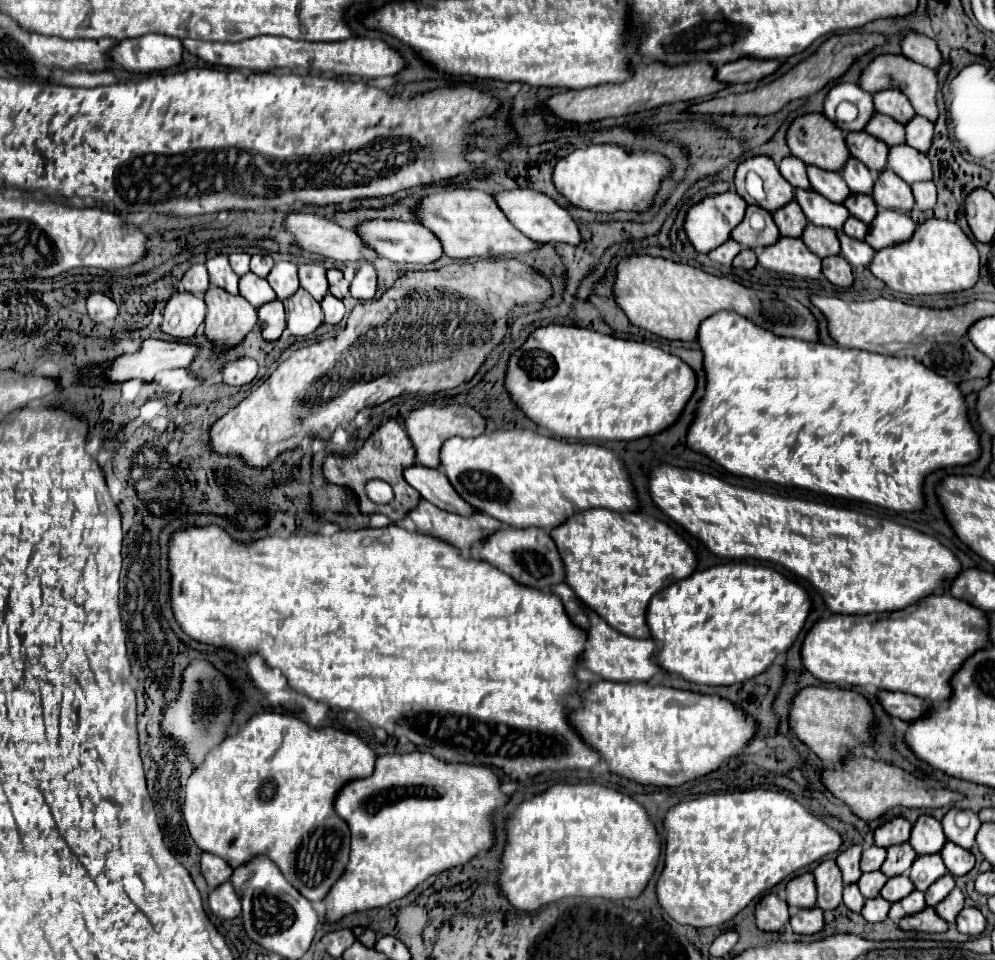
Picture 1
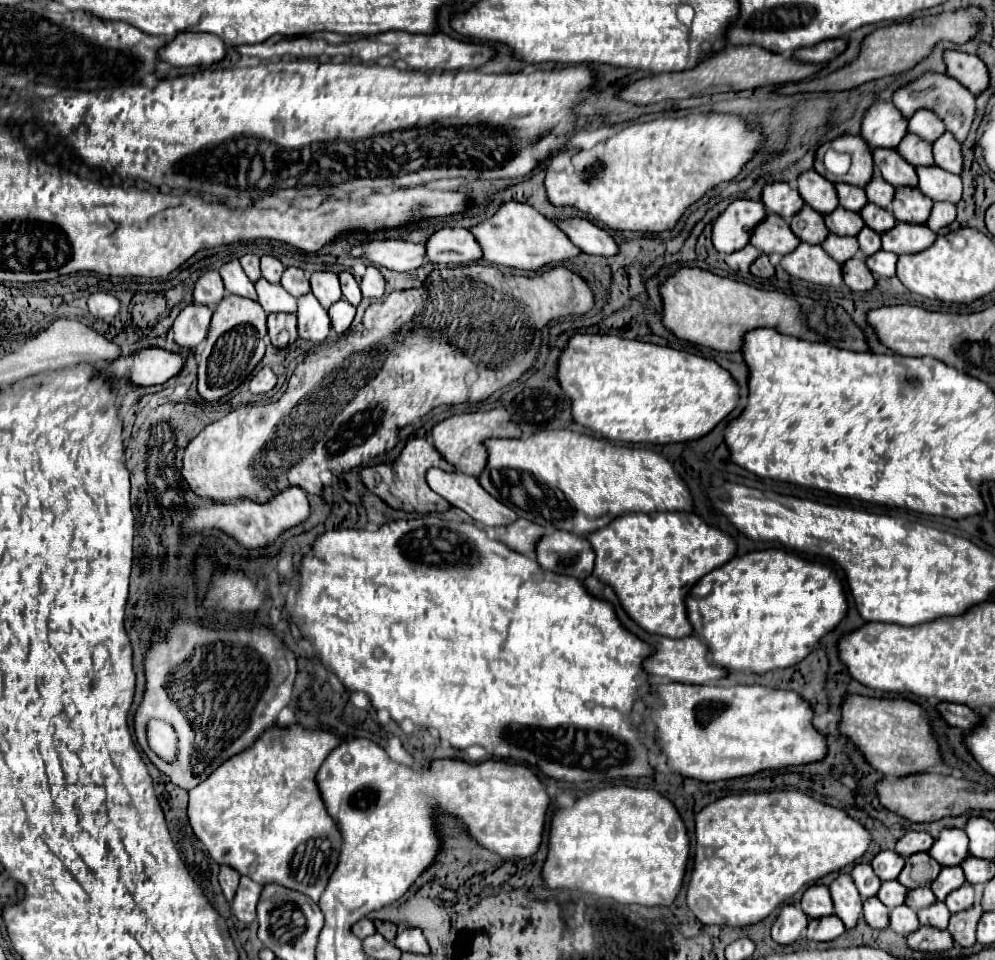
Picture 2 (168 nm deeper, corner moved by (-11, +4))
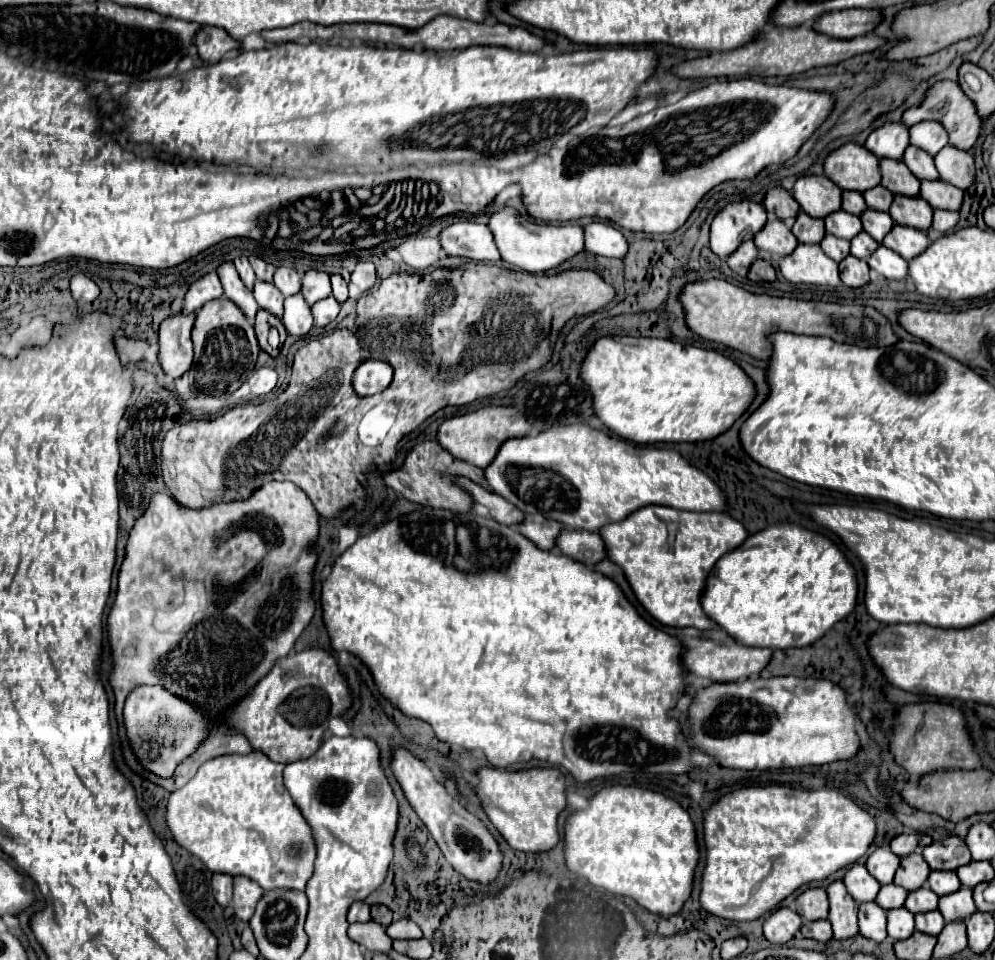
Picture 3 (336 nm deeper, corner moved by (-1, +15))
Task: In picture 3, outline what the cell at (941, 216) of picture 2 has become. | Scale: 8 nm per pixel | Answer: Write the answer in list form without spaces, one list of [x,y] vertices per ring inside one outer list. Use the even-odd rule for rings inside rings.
[[[935,209],[935,211],[933,211],[933,225],[931,225],[931,229],[937,229],[939,233],[947,233],[949,229],[955,227],[957,219],[959,219],[959,213]]]

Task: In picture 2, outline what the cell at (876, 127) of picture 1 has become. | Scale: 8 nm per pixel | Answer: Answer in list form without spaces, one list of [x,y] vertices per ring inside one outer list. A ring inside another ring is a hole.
[[[907,134],[907,140],[897,148],[897,152],[911,164],[911,166],[935,166],[931,144],[925,140],[919,140],[915,134]]]

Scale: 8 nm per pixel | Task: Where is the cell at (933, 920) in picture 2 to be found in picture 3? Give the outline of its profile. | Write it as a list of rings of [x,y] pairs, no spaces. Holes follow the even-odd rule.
[[[939,909],[929,913],[915,913],[915,929],[929,935],[939,935],[945,925],[945,919],[941,917]]]

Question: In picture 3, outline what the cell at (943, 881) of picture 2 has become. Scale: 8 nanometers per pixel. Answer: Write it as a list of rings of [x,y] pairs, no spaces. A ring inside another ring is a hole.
[[[931,871],[927,883],[937,895],[947,895],[947,893],[953,893],[961,887],[955,871]]]

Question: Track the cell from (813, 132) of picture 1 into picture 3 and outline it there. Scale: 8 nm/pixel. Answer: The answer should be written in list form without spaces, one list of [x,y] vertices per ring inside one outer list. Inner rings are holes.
[[[845,143],[827,155],[823,163],[825,175],[841,189],[865,191],[881,183],[879,161],[863,145]]]

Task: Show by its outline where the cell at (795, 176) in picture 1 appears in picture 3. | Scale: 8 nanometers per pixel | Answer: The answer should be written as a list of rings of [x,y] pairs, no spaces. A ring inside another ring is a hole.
[[[803,175],[795,181],[793,197],[797,199],[801,211],[811,217],[825,217],[841,209],[841,189],[833,185],[825,175]]]

